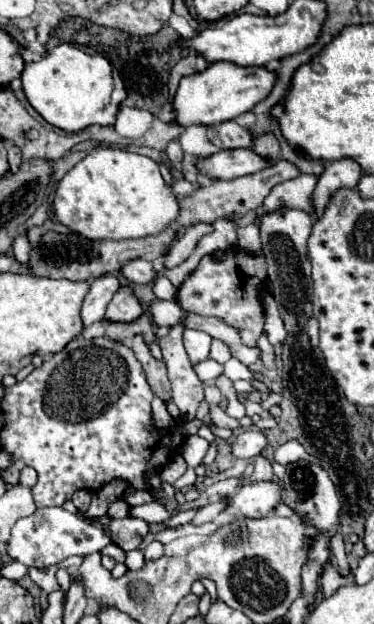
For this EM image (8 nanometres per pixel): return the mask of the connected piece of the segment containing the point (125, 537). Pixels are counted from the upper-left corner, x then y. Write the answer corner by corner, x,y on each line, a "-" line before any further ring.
104,515
98,521
108,525
114,543
118,543
118,547
122,547
124,551
138,549
142,539
148,535
148,523
142,521
142,519
132,519
132,517
126,517
126,519
108,519

